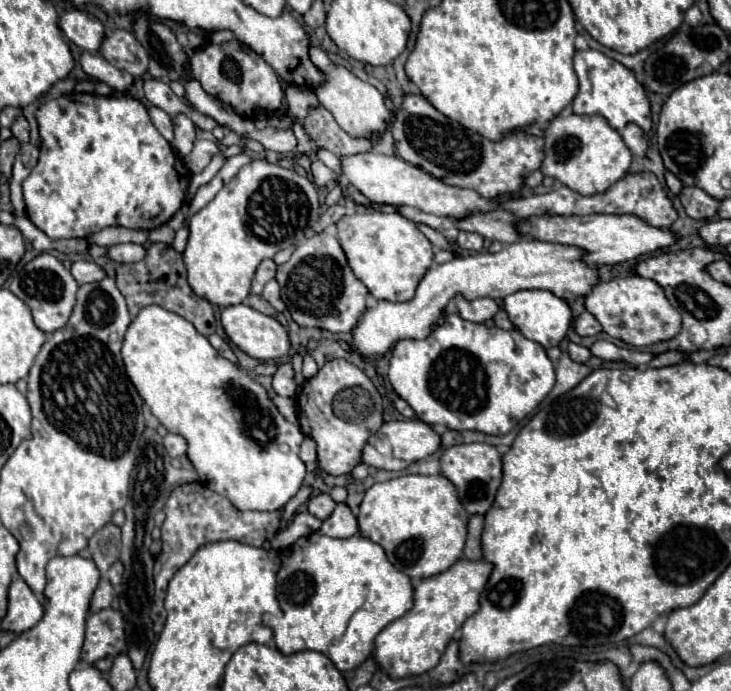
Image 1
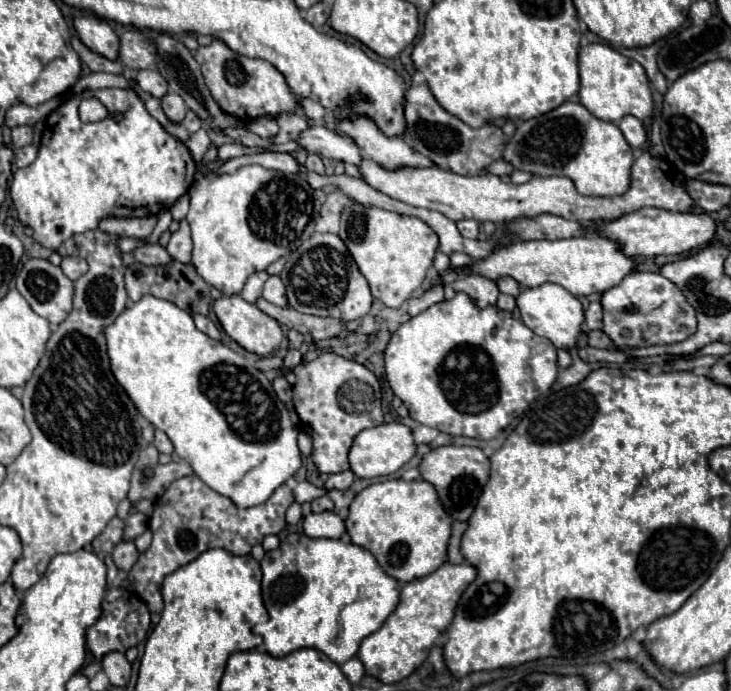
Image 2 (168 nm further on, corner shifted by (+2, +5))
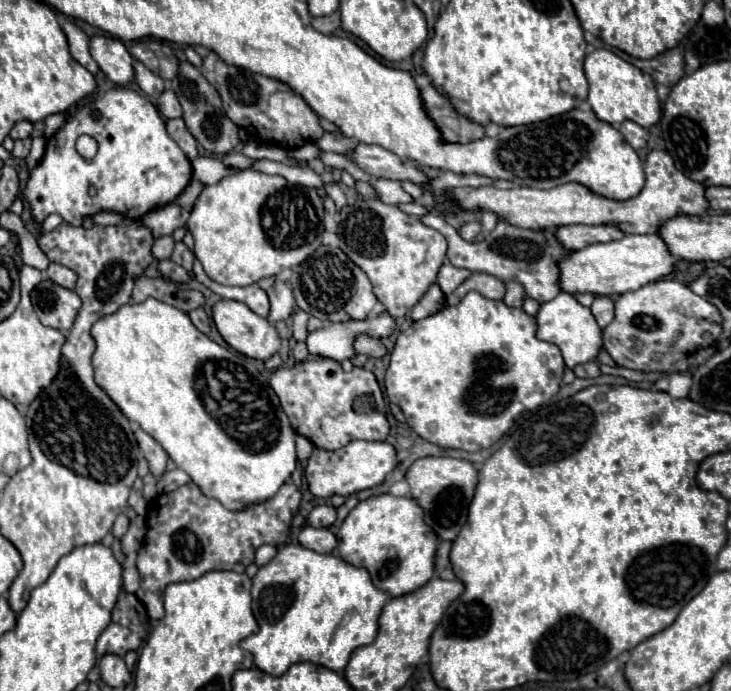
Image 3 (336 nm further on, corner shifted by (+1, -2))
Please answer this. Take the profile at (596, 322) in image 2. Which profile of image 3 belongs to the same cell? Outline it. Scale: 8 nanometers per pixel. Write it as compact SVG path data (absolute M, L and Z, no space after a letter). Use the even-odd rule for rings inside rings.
M598 296L590 306L590 310L596 316L600 328L606 328L614 320L614 300L608 296Z

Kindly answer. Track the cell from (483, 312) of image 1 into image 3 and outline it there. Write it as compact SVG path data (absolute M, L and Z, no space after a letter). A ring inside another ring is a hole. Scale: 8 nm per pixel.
M474 272L470 278L466 278L458 286L456 294L466 296L472 290L476 290L476 292L480 292L486 298L492 298L492 300L502 300L504 294L506 294L504 282L500 278L496 278L496 276L492 276L492 274L486 274L486 272Z

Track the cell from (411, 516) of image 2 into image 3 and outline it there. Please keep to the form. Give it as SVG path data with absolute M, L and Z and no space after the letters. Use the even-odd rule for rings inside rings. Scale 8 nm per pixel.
M390 494L362 500L342 522L338 534L338 556L370 572L376 588L390 596L404 596L424 586L434 574L434 552L438 538L424 524L424 512L414 498L396 498Z

